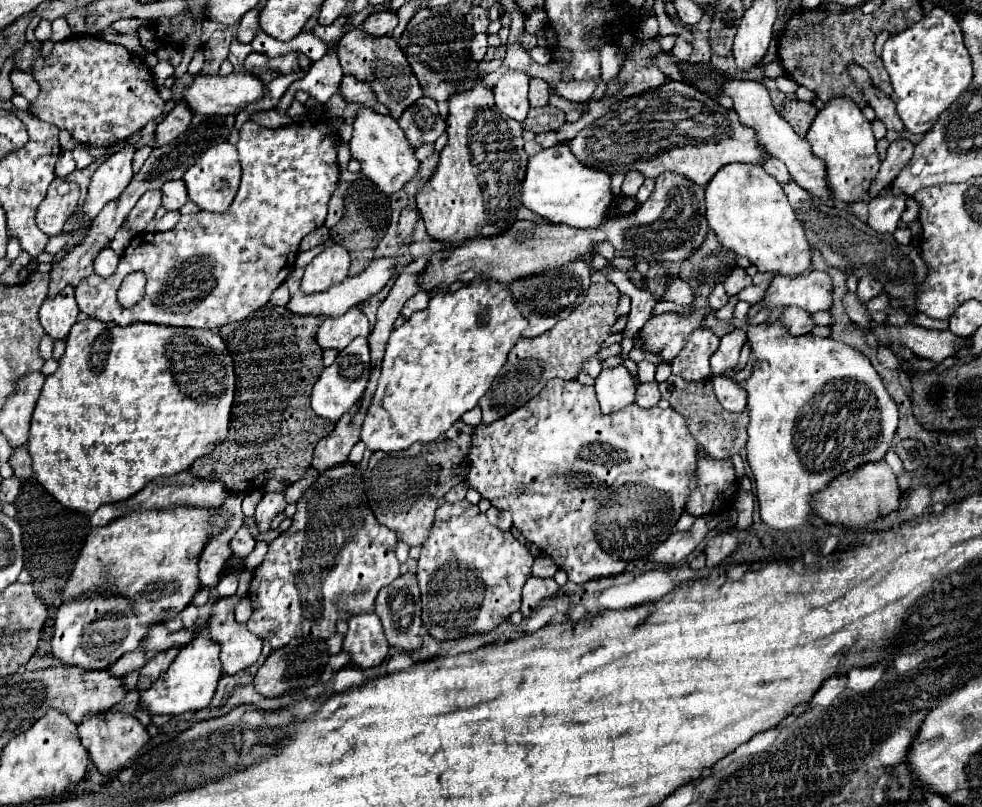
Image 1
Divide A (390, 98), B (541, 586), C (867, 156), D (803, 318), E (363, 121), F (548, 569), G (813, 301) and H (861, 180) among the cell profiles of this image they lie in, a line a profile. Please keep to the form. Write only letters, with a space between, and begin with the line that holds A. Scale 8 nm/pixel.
A
B
C H
D
E
F
G

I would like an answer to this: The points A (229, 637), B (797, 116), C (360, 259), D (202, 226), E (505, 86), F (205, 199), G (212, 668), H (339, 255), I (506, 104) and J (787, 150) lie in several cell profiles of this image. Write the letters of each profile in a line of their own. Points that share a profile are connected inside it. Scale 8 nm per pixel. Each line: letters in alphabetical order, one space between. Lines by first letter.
A
B
C
D
E I
F
G
H
J

